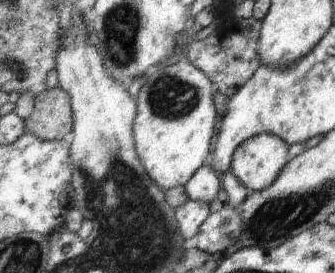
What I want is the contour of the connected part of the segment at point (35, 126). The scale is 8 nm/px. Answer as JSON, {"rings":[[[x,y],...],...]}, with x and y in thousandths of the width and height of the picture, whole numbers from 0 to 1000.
{"rings":[[[173,311],[104,352],[78,469],[143,516],[209,505],[221,476],[221,403],[203,333]]]}

